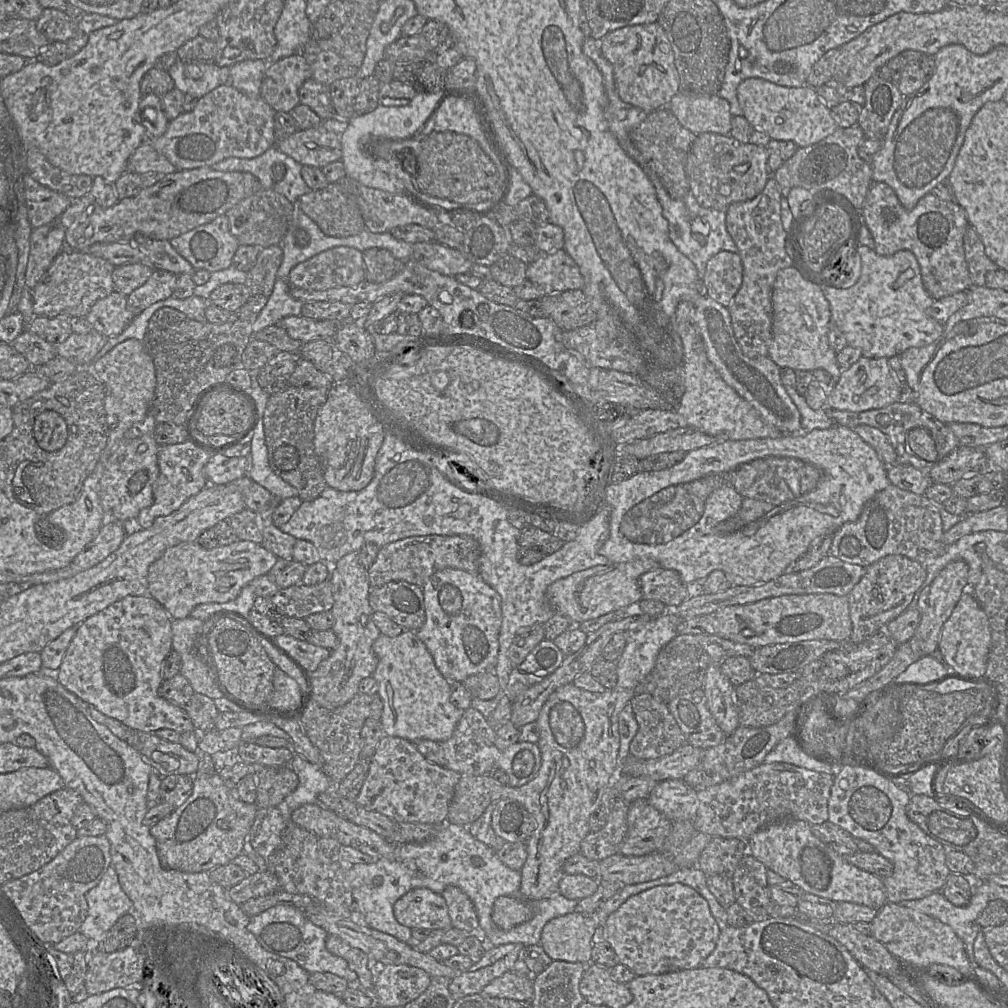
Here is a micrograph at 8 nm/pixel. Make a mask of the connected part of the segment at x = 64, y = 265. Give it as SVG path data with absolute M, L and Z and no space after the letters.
M64 238L64 249L56 256L50 267L47 269L47 271L43 274L39 282L36 284L36 286L32 289L32 308L35 316L43 316L43 317L49 317L53 318L58 315L68 315L70 317L84 317L90 307L99 299L102 299L115 291L114 282L112 280L112 275L114 272L115 266L108 262L107 260L104 260L102 258L96 257L94 255L88 254L86 252L82 251L75 251L75 250L69 250L65 249L65 238Z

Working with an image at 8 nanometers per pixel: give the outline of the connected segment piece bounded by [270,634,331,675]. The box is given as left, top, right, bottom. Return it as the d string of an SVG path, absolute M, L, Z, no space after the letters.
M288 634L279 635L270 639L279 648L302 664L308 675L312 674L318 665L327 659L331 653L331 650L327 648L296 639Z

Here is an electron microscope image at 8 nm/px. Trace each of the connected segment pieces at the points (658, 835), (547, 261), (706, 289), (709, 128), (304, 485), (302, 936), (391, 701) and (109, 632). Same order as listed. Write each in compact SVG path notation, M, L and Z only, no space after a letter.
M647 799L630 803L627 832L619 852L625 856L641 856L660 851L670 834L672 821L651 806Z
M564 249L541 253L527 265L526 277L542 287L546 294L582 289L584 286L579 266Z
M720 251L706 264L702 277L703 293L728 307L739 290L743 278L743 265L737 252Z
M678 92L666 107L674 114L683 127L695 135L701 133L730 134L733 117L730 111L730 104L718 94L690 95Z
M289 385L271 394L264 411L263 424L268 462L274 473L295 487L302 501L313 501L328 486L314 449L314 423L319 408L328 394L324 387L295 387Z
M277 904L250 918L247 929L268 952L295 961L310 973L332 973L351 984L357 983L357 974L349 968L347 961L330 953L326 948L328 933L313 924L305 913L292 904Z
M404 630L396 637L381 634L373 643L372 649L378 659L372 677L378 683L378 695L383 704L381 726L385 735L409 741L428 739L435 742L448 740L465 710L455 707L450 701L453 684L445 679L437 669L433 657L415 631Z
M129 595L90 616L77 626L59 669L57 680L71 693L92 704L99 712L143 732L167 728L181 734L195 727L185 707L162 698L158 689L163 679L163 661L172 650L172 619L150 595Z

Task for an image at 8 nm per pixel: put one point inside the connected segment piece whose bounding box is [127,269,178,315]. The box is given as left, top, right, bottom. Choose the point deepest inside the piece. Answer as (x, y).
(161, 284)

